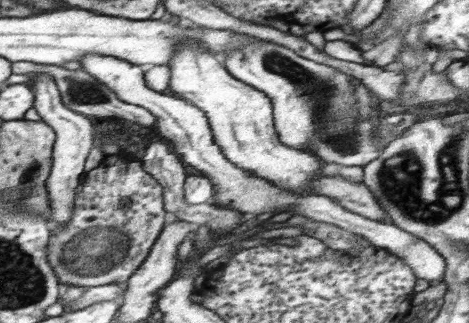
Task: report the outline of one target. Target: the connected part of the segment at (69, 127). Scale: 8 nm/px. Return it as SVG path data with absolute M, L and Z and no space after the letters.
M37 73L29 81L35 92L34 107L41 114L43 121L55 128L57 139L54 145L54 165L48 179L49 200L52 203L51 229L56 226L67 226L76 213L77 191L82 185L87 157L93 149L93 123L83 114L69 109L57 89L55 78L47 73Z

